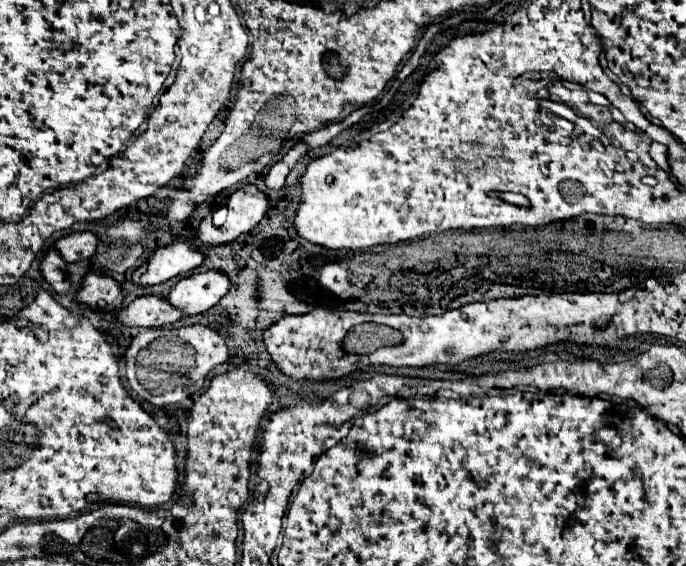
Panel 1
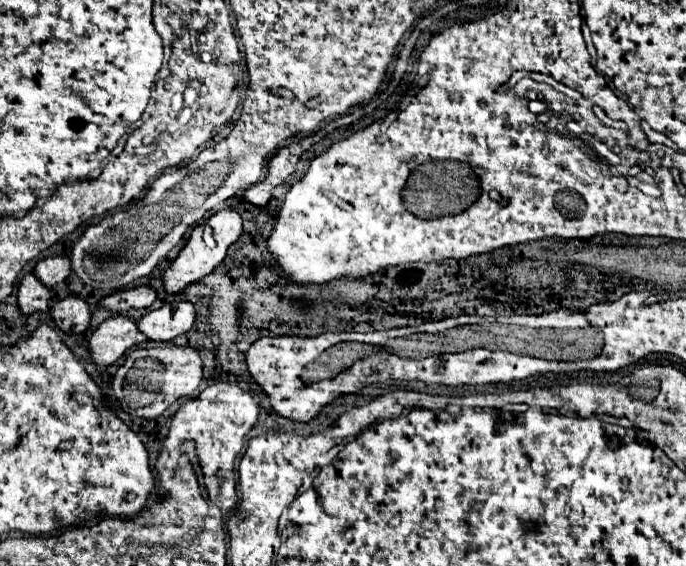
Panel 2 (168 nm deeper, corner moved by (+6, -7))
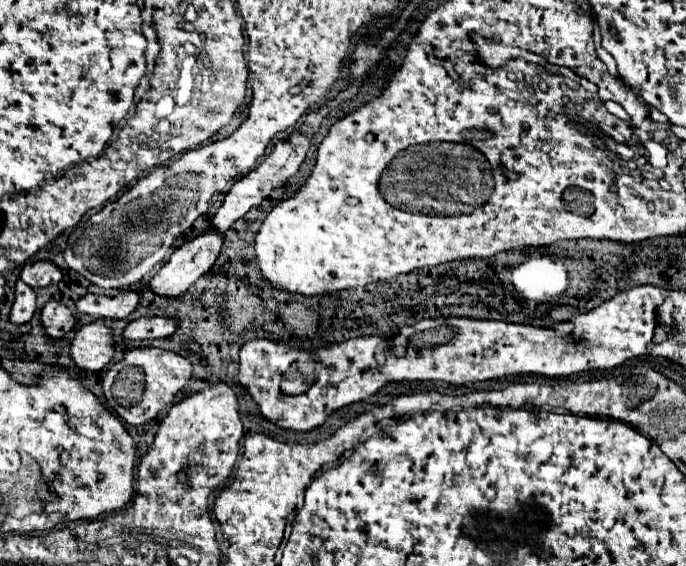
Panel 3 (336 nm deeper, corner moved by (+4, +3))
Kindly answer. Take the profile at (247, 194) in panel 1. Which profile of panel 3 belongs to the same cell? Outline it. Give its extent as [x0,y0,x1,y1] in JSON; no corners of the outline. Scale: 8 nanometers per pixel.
[149,228,221,298]

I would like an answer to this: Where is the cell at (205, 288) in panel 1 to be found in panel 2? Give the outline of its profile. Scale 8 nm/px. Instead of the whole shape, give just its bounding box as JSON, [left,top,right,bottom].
[139,300,197,342]

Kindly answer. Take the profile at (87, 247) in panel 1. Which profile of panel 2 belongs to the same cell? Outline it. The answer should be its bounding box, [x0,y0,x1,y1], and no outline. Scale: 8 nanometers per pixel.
[35,254,71,286]

